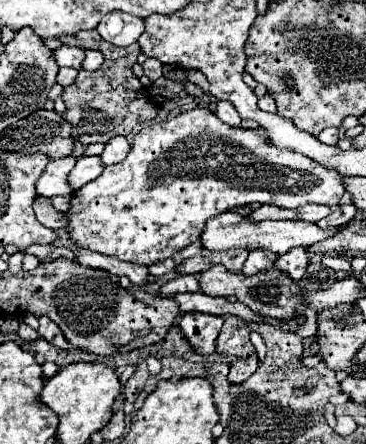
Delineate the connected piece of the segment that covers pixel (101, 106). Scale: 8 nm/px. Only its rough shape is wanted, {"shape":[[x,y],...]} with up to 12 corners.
{"shape":[[97,31],[65,45],[101,51],[63,89],[63,119],[83,145],[107,143],[151,121],[159,105],[133,75],[139,45]]}

